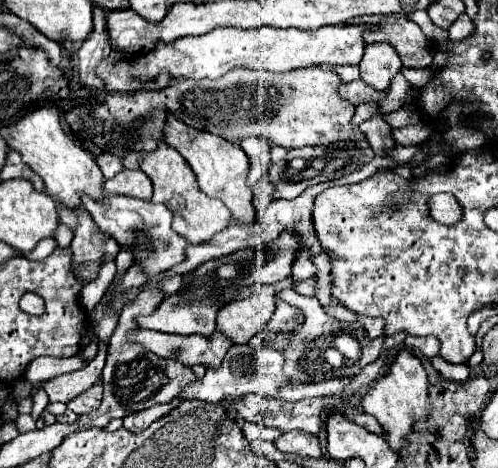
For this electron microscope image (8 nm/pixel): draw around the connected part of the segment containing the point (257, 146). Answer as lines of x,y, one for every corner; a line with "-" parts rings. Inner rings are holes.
249,137
241,143
241,149
247,153
249,161
251,161
251,171
249,171
249,183
255,185
261,175
269,169
269,151
271,151
271,143
265,137

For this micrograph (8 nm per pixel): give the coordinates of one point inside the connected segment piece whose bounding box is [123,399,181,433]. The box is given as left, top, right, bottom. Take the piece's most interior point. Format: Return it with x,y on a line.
138,421

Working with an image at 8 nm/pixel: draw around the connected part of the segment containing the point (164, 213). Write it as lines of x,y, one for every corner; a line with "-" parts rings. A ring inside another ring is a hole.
83,195
83,203
101,231
109,233
121,247
131,249
135,263
141,265
145,275
155,277
163,271
169,271
177,263
185,261
185,251
187,251
189,243
185,237
181,237
181,235
177,235
177,231
173,231
173,213
165,205
155,205
151,201
119,197
119,195
107,195
103,203
97,203
91,197
-
149,265
153,265
155,271
147,273

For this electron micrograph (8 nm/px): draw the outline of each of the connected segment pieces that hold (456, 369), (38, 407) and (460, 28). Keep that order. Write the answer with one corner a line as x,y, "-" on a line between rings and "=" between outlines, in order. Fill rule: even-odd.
439,355
431,357
431,363
443,375
443,379
447,379
447,381
467,381
469,379
469,367
465,363
461,363
461,365
447,363
=
35,387
35,393
33,393
33,411
31,411
31,417
33,419
37,419
43,411
45,411
45,407
47,407
47,403
49,403
49,399
47,399
47,395
45,395
45,391
43,391
43,387
=
461,13
457,21
449,27
449,39
451,41
461,41
473,33
473,21
469,19
467,13

